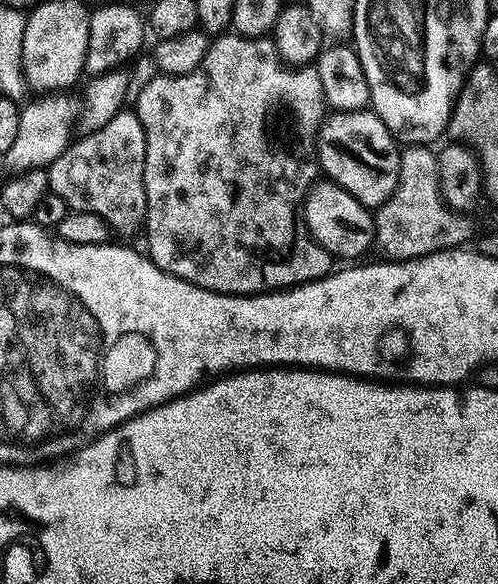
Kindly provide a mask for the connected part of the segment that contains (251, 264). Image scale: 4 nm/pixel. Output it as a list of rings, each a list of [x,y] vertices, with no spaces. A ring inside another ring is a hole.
[[[234,32],[220,34],[208,45],[205,52],[205,60],[201,60],[201,64],[197,64],[197,68],[193,72],[188,74],[159,74],[153,80],[149,80],[149,84],[145,84],[145,88],[141,88],[141,96],[137,96],[137,100],[133,103],[133,113],[141,120],[141,128],[145,128],[145,200],[147,201],[147,220],[145,223],[147,247],[145,247],[145,250],[151,262],[157,264],[157,268],[161,268],[189,284],[197,284],[197,288],[205,288],[218,294],[246,294],[248,296],[265,294],[272,290],[289,290],[292,286],[300,286],[306,282],[315,282],[318,278],[323,278],[327,274],[332,273],[333,265],[331,266],[331,262],[333,263],[333,255],[325,248],[321,248],[321,244],[317,244],[317,240],[313,240],[313,236],[303,219],[303,201],[307,199],[307,191],[315,185],[321,174],[319,157],[315,151],[315,138],[319,134],[319,126],[324,120],[327,109],[327,101],[321,92],[321,79],[317,76],[314,65],[292,68],[280,62],[279,54],[275,51],[274,41],[270,37],[242,38],[240,34]]]

